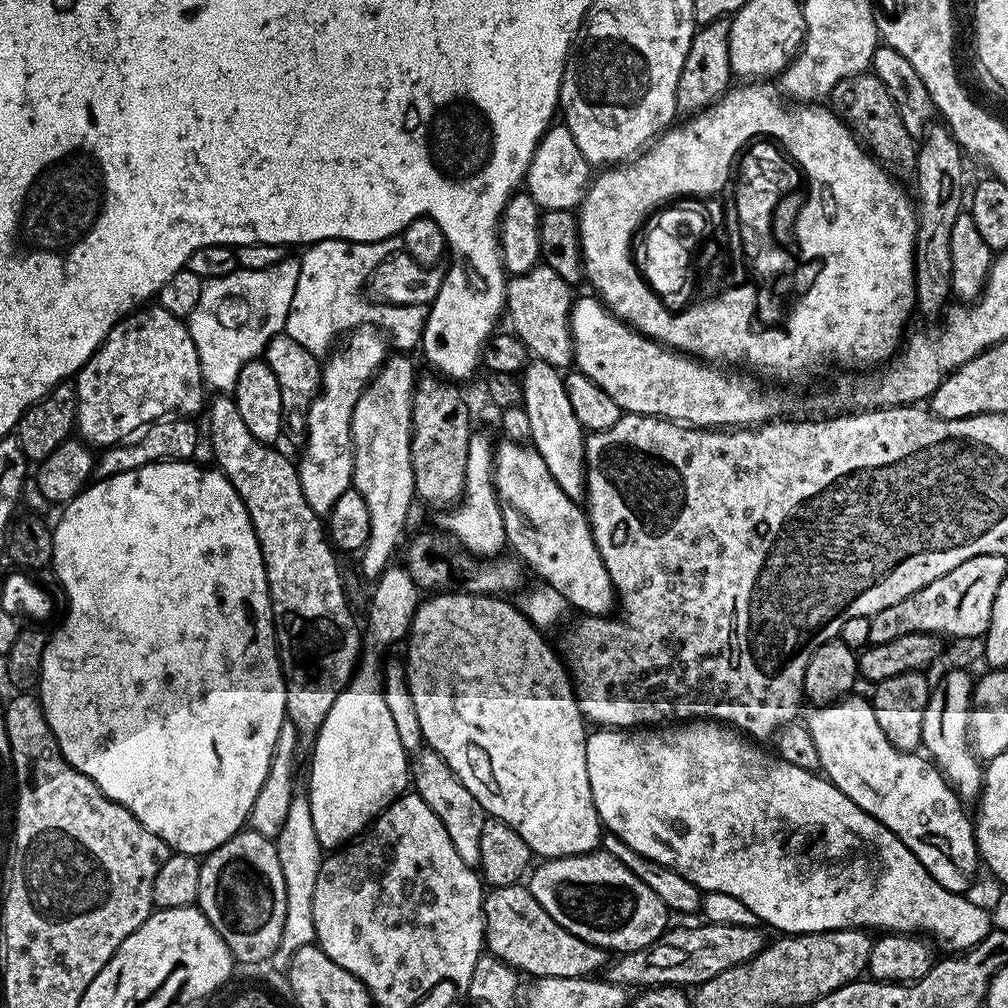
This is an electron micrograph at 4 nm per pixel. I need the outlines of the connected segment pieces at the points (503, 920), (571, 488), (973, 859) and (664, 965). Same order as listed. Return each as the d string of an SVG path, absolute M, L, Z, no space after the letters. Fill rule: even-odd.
M523 883L493 888L485 895L484 943L491 955L497 956L502 963L515 968L517 973L523 974L525 977L528 975L533 976L533 978L542 976L549 976L550 978L586 976L592 978L599 973L596 971L600 967L601 971L610 960L609 953L605 949L596 944L588 944L582 938L570 934L570 930L558 926L558 922L554 922L554 918L550 918L550 914L546 914L546 910L542 910L538 898L534 898L534 894Z
M533 359L525 364L519 379L522 388L522 407L530 418L531 447L535 448L542 462L546 462L546 470L550 470L554 482L562 486L564 493L571 500L583 501L586 430L580 425L570 406L561 369Z
M849 695L835 704L813 707L808 720L806 719L810 738L814 738L814 750L818 750L819 771L835 788L842 790L842 794L846 794L850 802L885 824L916 855L918 862L926 866L928 873L938 883L952 892L967 893L978 876L976 864L978 868L981 863L980 854L976 851L973 817L964 813L960 796L936 764L924 756L923 760L916 752L903 752L895 748L886 738L886 734L882 734L882 726L878 726L878 718L874 718L871 703L865 697L863 700L856 695Z
M700 922L697 928L669 927L654 943L633 952L617 955L607 965L606 979L629 990L647 990L661 986L699 986L718 978L722 970L745 964L766 945L765 929L760 926L734 926Z

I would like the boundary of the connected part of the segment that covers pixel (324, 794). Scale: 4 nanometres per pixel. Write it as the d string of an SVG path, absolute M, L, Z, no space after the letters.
M389 566L385 568L384 573L373 583L376 585L373 586L372 597L368 600L368 621L363 621L362 624L362 651L360 653L360 662L356 665L356 671L353 672L352 679L344 685L344 689L334 698L334 706L330 706L330 714L326 714L326 718L320 727L320 733L316 735L316 742L310 749L310 755L312 755L312 769L308 772L308 780L306 779L310 816L313 818L314 833L317 835L317 840L324 850L343 848L345 844L357 839L380 813L388 809L399 796L405 795L407 788L404 787L409 787L410 784L410 754L402 746L402 738L398 738L398 729L394 726L394 717L390 715L390 709L386 706L386 698L384 697L384 666L386 663L384 651L386 651L391 644L398 643L400 639L401 643L401 641L411 633L412 619L416 613L416 608L420 605L422 592L410 578L407 567L396 567L397 566Z

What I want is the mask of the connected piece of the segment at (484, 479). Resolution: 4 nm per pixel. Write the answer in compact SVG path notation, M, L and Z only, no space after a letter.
M480 430L473 431L468 447L468 465L466 466L466 482L464 495L459 504L441 511L439 527L447 535L462 545L467 552L481 558L499 556L508 544L506 526L500 509L500 499L496 493L496 483L492 477L494 467L494 440Z

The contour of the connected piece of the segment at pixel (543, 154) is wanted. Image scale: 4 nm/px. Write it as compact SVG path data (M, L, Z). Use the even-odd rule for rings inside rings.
M553 126L544 133L534 158L528 167L526 191L534 198L541 210L572 210L583 200L590 183L590 165L588 159L578 150L578 142L574 142L574 134L563 126Z

